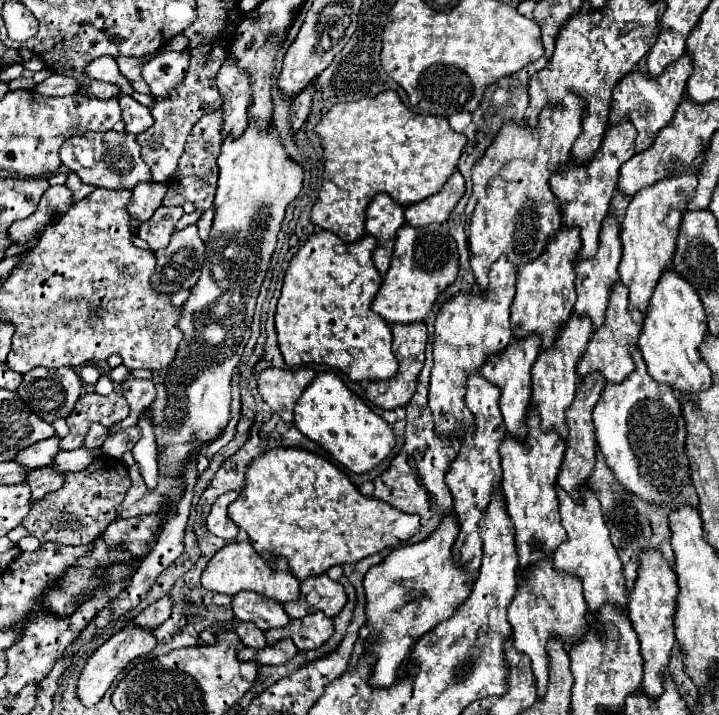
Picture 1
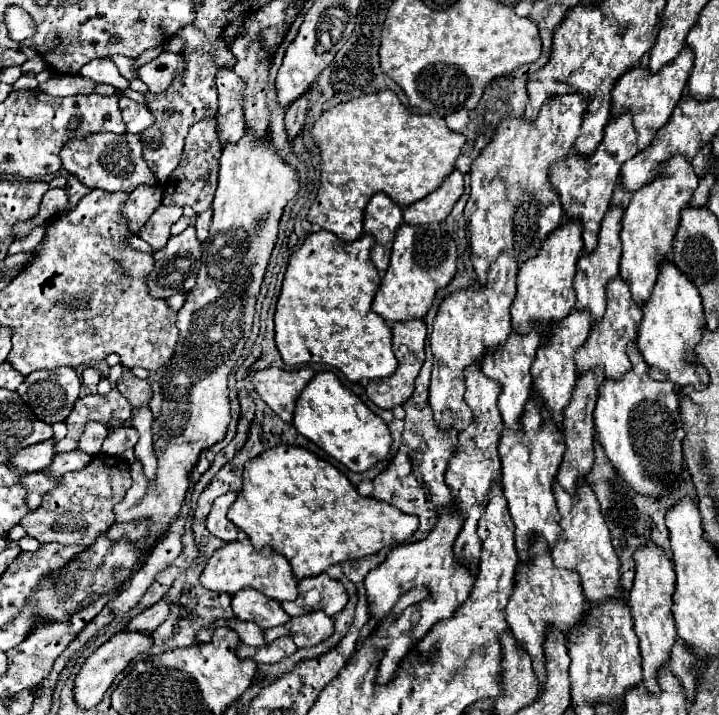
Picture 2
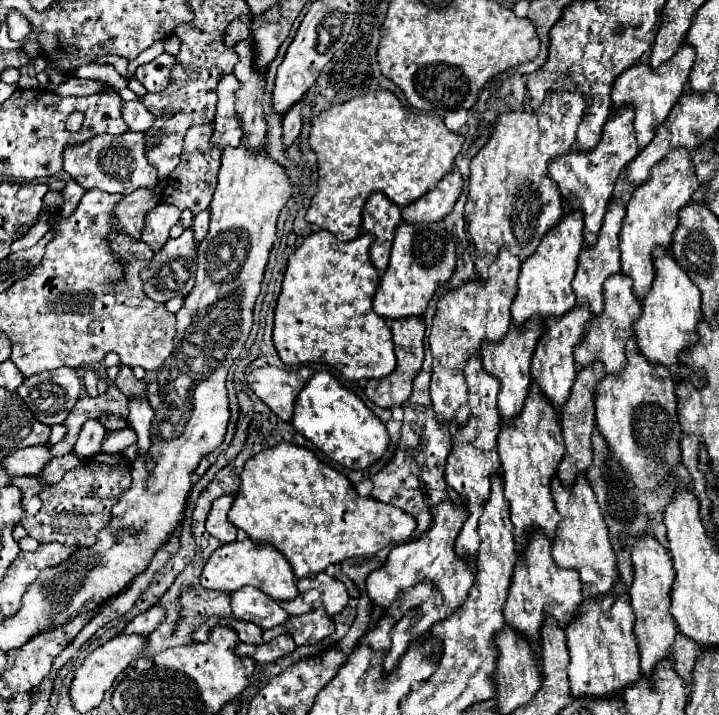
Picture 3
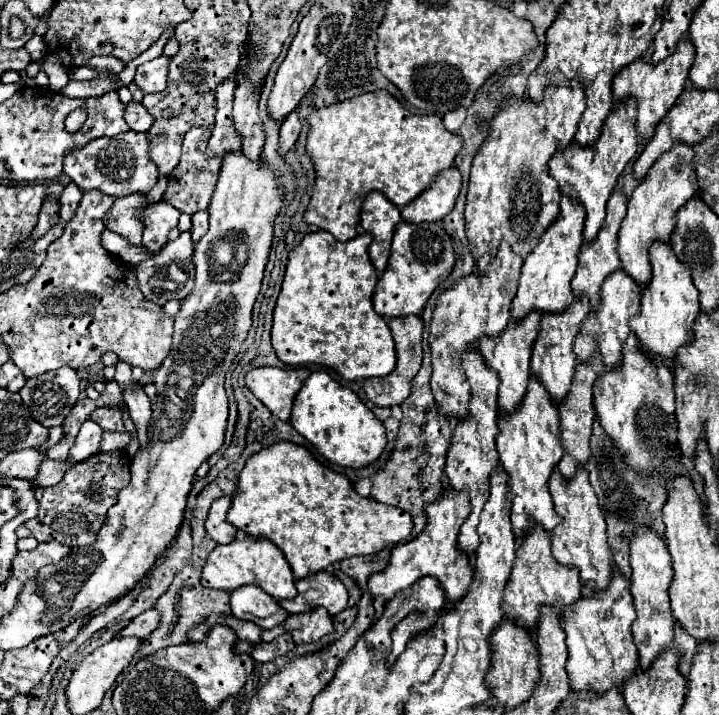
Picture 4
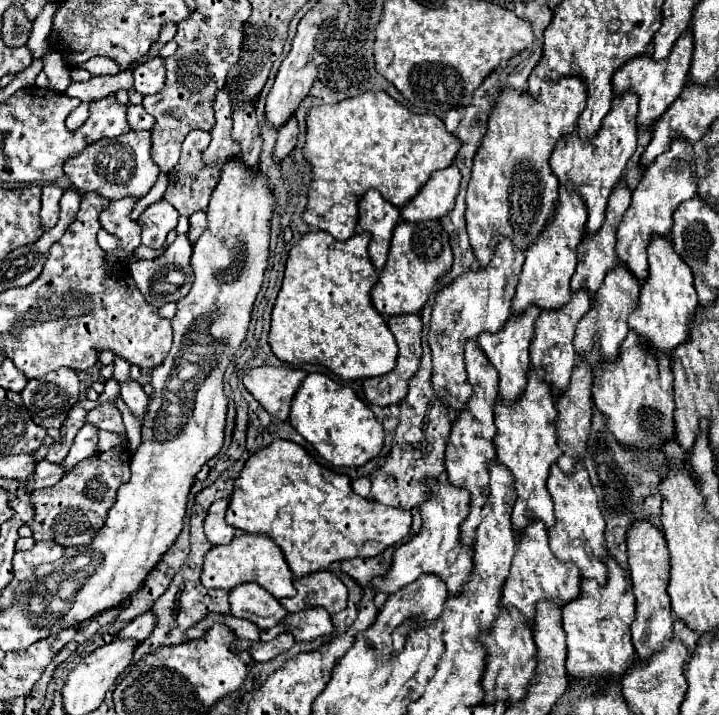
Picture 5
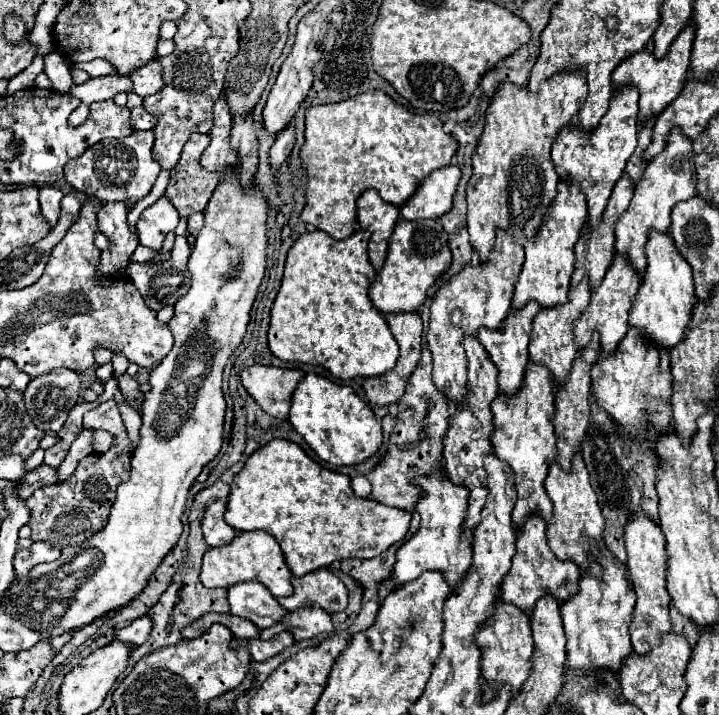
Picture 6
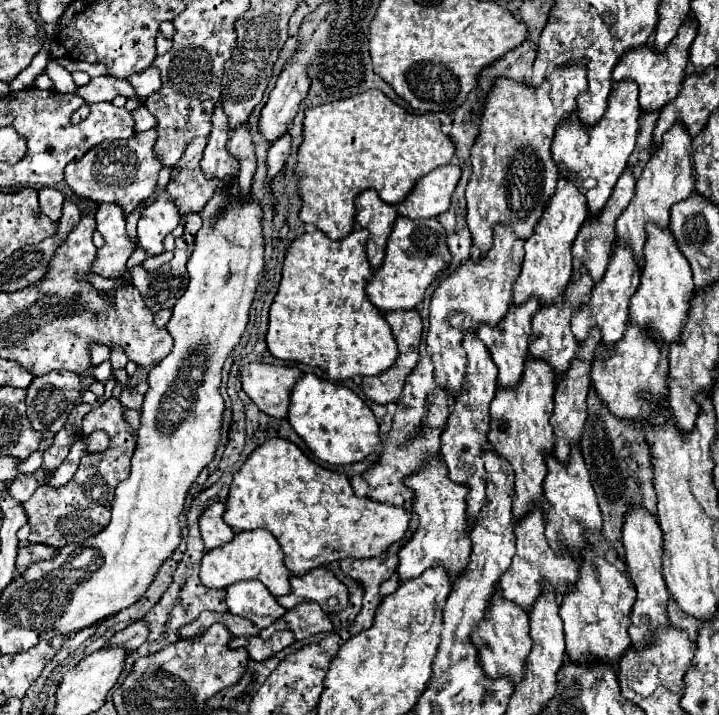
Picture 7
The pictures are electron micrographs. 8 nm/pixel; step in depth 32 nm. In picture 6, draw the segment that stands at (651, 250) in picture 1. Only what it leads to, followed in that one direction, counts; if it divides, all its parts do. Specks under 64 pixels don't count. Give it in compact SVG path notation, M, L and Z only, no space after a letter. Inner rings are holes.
M672 130L672 134L666 138L666 150L652 158L642 174L642 180L634 188L632 202L628 210L620 216L616 224L616 252L630 260L632 268L638 274L644 274L646 270L646 252L644 246L648 242L648 232L650 230L660 230L668 232L672 224L672 208L696 196L696 170L694 170L694 160L692 160L692 142L680 132Z

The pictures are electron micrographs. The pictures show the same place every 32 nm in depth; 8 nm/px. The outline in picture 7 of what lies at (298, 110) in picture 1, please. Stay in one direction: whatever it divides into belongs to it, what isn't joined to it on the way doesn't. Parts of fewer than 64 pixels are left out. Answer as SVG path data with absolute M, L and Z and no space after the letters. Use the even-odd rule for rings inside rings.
M284 132L284 136L280 136L280 140L276 140L276 144L270 146L268 158L266 158L268 178L270 178L270 180L272 180L272 178L282 170L282 166L286 164L288 156L290 156L290 148L292 148L292 136L290 136L290 132Z

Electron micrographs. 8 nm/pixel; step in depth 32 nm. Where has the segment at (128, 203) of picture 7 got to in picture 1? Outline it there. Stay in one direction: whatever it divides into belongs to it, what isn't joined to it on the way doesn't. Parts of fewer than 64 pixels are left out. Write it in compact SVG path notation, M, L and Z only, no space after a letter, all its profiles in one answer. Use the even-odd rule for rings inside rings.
M86 132L68 138L60 148L62 164L80 176L82 182L102 188L128 188L132 190L138 182L150 182L150 170L140 158L140 146L134 134L126 132Z

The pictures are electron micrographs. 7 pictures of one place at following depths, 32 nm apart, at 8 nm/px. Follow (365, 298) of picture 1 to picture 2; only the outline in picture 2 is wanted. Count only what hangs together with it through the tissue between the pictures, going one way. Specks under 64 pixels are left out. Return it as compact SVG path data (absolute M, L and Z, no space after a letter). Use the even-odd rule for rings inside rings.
M320 230L310 234L302 244L302 248L292 254L282 284L282 294L278 298L276 318L274 318L276 346L282 354L282 360L288 366L320 362L338 368L352 382L358 382L362 378L368 380L388 378L398 368L398 362L392 352L390 328L370 308L374 294L380 286L378 270L370 260L372 248L374 248L374 240L368 234L360 236L354 242L340 242L332 232Z

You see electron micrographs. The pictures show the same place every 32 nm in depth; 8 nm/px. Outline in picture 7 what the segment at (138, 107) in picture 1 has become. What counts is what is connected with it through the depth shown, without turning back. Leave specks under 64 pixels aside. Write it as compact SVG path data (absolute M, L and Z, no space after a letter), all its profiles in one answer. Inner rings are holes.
M144 106L132 110L132 118L134 118L134 124L136 124L136 130L138 130L138 132L150 130L150 128L156 126L156 118L154 118Z

